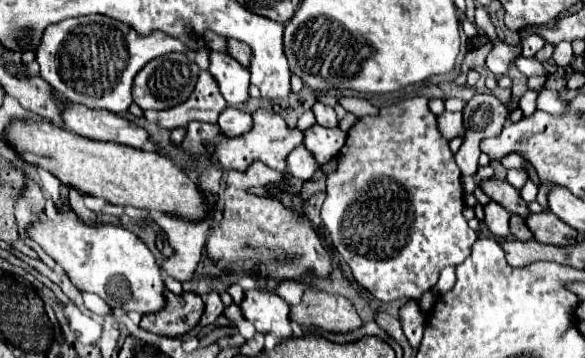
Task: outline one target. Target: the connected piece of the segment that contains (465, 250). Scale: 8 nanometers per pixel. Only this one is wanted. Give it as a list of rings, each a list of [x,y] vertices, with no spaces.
[[[415,96],[415,98],[407,98],[407,100],[403,100],[399,104],[393,104],[393,106],[385,106],[375,116],[359,118],[355,122],[355,126],[347,132],[347,142],[337,154],[337,170],[327,172],[327,198],[325,198],[323,208],[321,208],[321,220],[323,220],[325,228],[331,234],[333,248],[349,264],[349,268],[353,272],[353,278],[363,288],[367,288],[375,298],[379,298],[383,302],[397,300],[397,298],[415,298],[415,300],[419,300],[423,296],[423,292],[431,290],[437,284],[439,272],[445,266],[459,266],[459,264],[463,264],[467,254],[471,254],[471,246],[477,240],[477,234],[475,234],[473,228],[469,228],[465,216],[461,214],[463,206],[465,206],[465,202],[463,202],[463,190],[461,190],[461,172],[455,166],[453,152],[449,150],[449,140],[439,132],[437,116],[429,110],[429,100],[423,98],[423,96]]]

